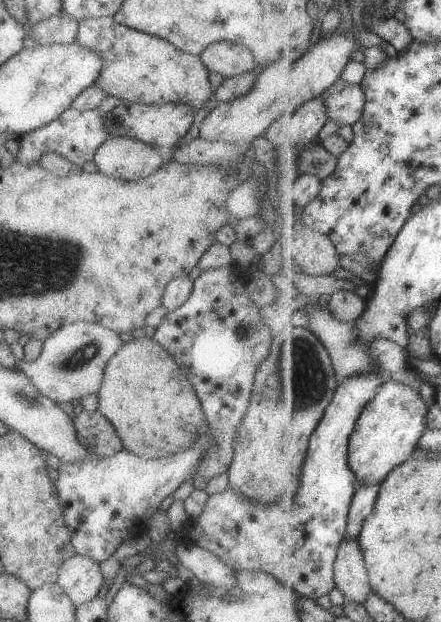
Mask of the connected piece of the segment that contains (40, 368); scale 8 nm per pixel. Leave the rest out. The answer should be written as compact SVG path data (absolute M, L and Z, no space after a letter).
M69 323L53 331L43 341L41 353L35 361L22 360L16 367L27 375L27 379L31 379L31 385L47 399L57 404L64 401L74 401L75 404L84 395L98 393L106 363L122 344L118 333L97 323Z

